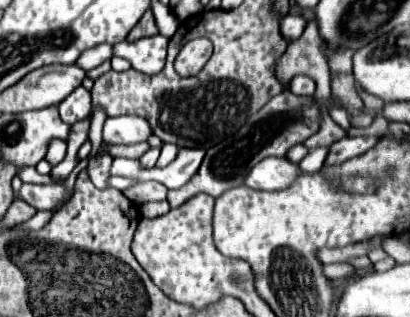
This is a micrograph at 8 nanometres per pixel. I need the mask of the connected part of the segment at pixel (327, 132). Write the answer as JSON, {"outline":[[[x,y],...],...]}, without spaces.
{"outline":[[[324,118],[320,130],[316,132],[316,136],[310,136],[304,146],[306,148],[316,148],[316,146],[332,146],[336,140],[344,138],[346,132],[332,120],[332,118]]]}

